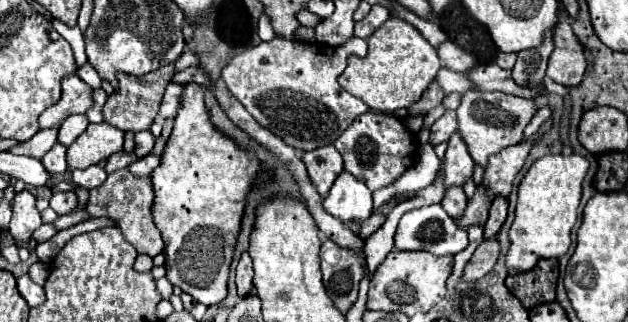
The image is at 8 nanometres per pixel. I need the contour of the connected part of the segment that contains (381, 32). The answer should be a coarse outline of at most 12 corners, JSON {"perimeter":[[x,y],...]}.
{"perimeter":[[391,16],[339,84],[371,110],[409,108],[441,68]]}

